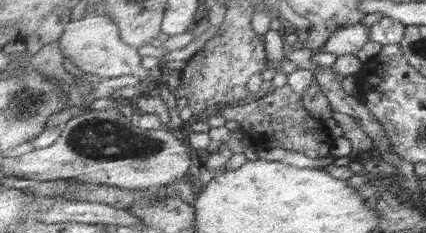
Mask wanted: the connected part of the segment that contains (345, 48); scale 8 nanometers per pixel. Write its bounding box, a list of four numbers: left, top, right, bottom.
[322,23,372,56]

